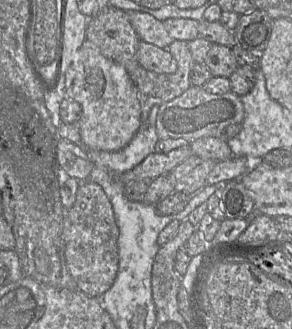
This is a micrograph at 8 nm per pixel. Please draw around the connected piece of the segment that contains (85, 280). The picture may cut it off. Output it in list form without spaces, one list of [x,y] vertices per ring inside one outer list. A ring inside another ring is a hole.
[[[87,181],[81,182],[79,189],[77,191],[77,194],[76,194],[75,203],[68,210],[66,210],[64,208],[63,242],[64,242],[64,255],[65,255],[65,261],[66,261],[67,268],[68,268],[71,276],[73,277],[74,281],[76,282],[79,290],[82,291],[83,293],[85,293],[86,295],[88,295],[90,297],[99,298],[107,290],[109,290],[110,287],[113,285],[113,283],[116,279],[117,273],[118,273],[118,268],[119,268],[118,237],[119,237],[119,229],[118,229],[118,226],[116,224],[112,204],[109,201],[104,190],[101,188],[100,185],[98,185],[96,183],[87,182]]]

